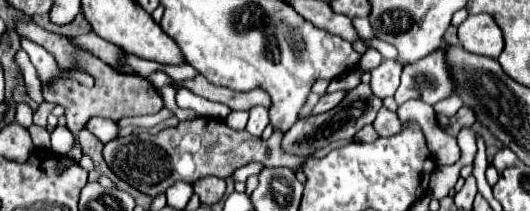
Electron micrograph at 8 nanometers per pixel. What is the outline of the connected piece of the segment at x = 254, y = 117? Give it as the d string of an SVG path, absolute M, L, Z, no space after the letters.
M255 106L255 108L249 110L249 122L247 122L247 128L245 130L249 130L249 134L253 134L253 136L261 136L263 128L267 126L267 122L269 122L267 108Z

